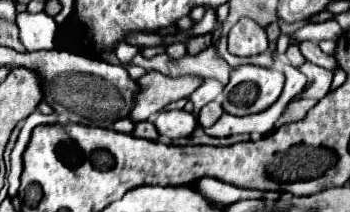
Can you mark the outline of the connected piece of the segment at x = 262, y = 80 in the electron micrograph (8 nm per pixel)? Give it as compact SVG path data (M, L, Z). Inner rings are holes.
M240 65L230 73L230 83L222 93L222 107L230 115L262 113L278 101L284 79L278 69Z

